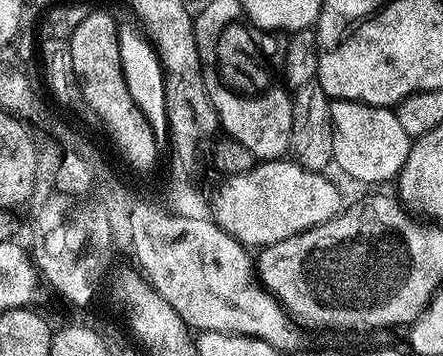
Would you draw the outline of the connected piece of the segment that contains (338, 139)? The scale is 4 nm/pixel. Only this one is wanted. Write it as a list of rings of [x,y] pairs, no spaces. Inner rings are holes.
[[[331,101],[331,122],[335,128],[333,135],[334,164],[340,165],[355,181],[364,181],[367,185],[375,185],[378,181],[398,178],[407,161],[413,139],[405,135],[401,123],[397,123],[395,109],[382,105],[362,105],[358,101]]]

